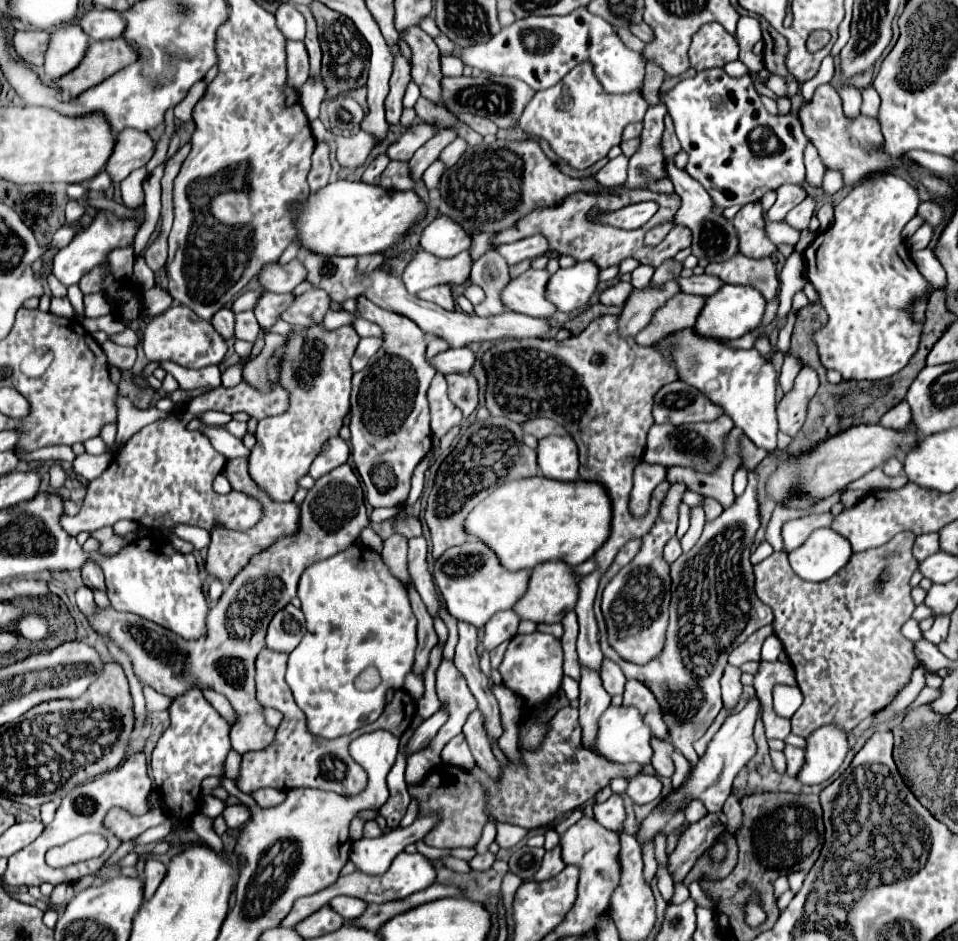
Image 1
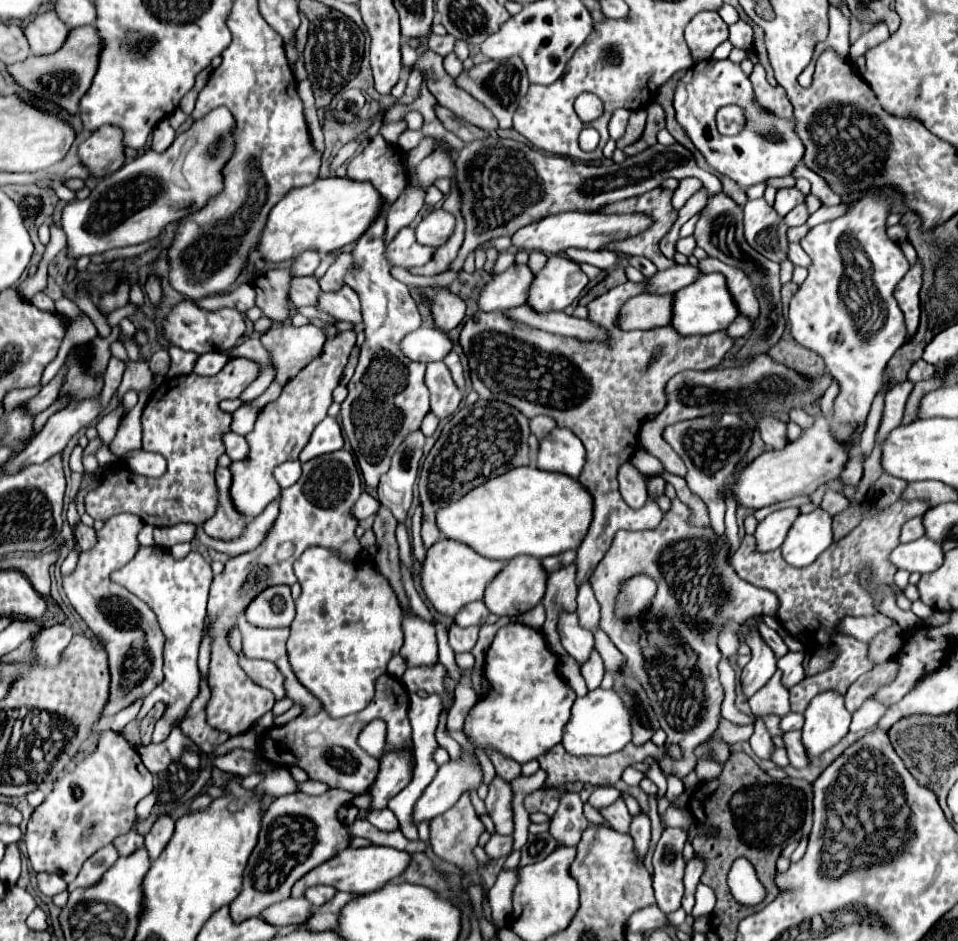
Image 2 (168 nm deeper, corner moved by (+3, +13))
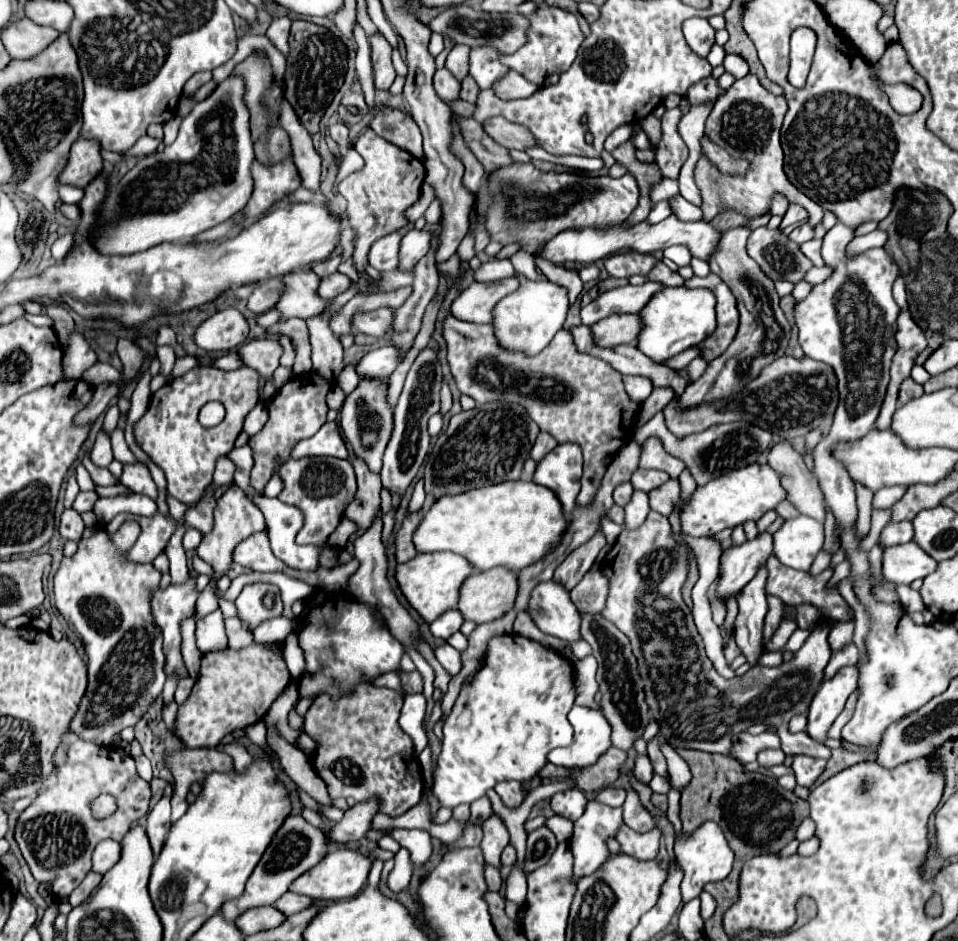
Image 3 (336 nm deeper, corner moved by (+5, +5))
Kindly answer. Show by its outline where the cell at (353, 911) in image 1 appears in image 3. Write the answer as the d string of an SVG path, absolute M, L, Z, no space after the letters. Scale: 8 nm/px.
M286 892L282 894L282 898L278 898L278 902L274 902L274 906L284 914L284 916L290 916L290 914L296 914L304 908L308 908L312 904L312 900L308 896L300 896L300 894L294 894L294 892Z

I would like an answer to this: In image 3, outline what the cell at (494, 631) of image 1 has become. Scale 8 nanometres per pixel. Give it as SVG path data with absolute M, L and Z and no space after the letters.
M448 610L442 616L438 616L438 620L434 624L430 624L430 632L432 632L432 636L446 640L454 632L460 630L462 622L464 622L464 618L462 618L462 614L458 610Z

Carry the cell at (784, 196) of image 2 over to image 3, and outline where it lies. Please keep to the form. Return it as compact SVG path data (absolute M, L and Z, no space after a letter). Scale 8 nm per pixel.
M790 204L788 210L786 210L786 214L784 214L784 218L782 218L780 228L786 228L790 224L798 224L800 220L806 220L806 218L808 218L808 214L806 214L804 208L800 208L798 204Z

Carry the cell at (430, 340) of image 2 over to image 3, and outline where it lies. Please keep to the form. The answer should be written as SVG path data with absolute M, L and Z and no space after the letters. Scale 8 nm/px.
M384 344L376 350L366 352L358 360L356 372L358 372L360 378L386 378L396 370L398 364L400 364L398 350L390 344Z

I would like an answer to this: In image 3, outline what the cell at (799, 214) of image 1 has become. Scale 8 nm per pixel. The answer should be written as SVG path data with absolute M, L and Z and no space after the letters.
M800 224L800 226L796 226L796 228L788 234L788 238L790 238L792 242L796 242L796 244L806 242L810 236L814 236L814 230L812 230L808 224Z

